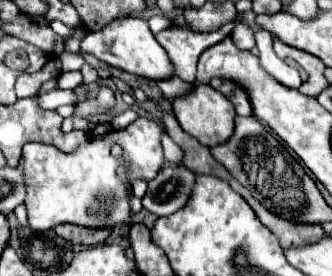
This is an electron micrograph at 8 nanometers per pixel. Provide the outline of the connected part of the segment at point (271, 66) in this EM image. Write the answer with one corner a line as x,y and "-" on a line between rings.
257,31
255,33
255,39
257,39
257,49
259,49
259,61
261,61
261,67
265,67
265,71
269,75
273,75
277,81
285,83
287,87
301,87
301,77
299,77
299,71
289,67
285,61
281,61
275,51
273,51
273,41
271,41
271,35
267,31

